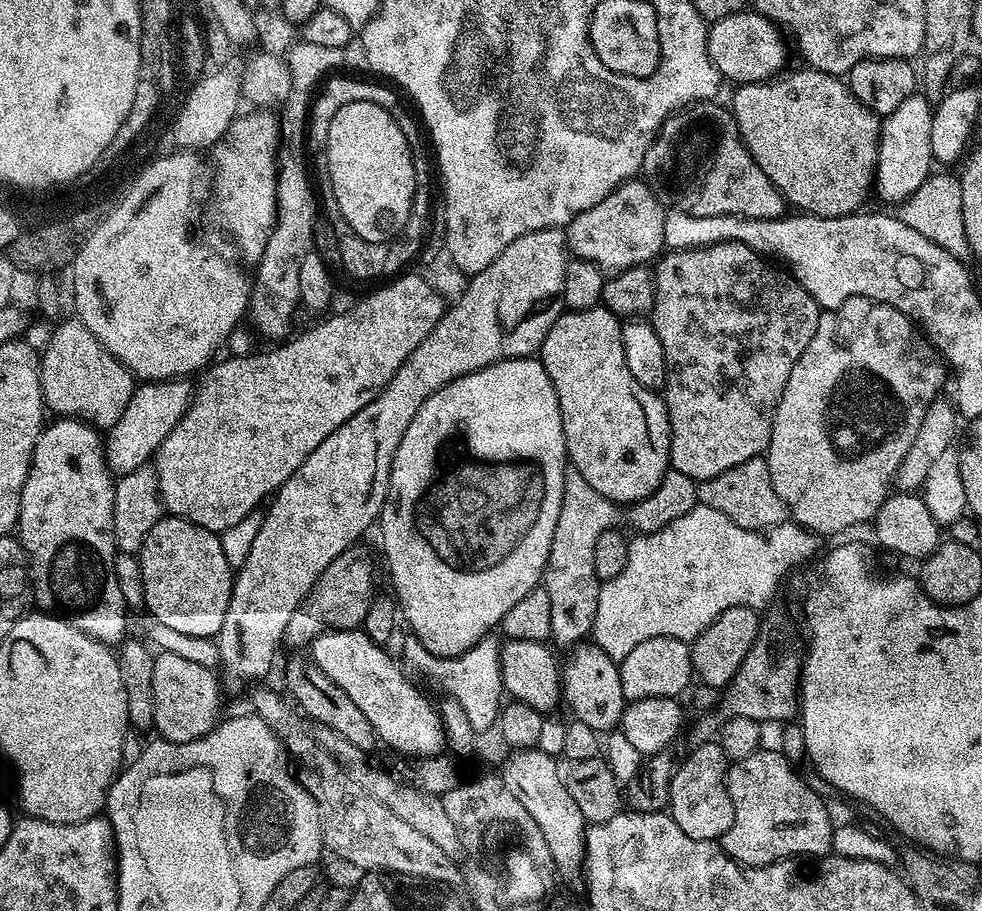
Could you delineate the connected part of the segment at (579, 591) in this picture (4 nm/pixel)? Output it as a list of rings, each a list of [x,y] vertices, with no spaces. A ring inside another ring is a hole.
[[[568,468],[563,478],[562,505],[542,581],[543,588],[550,594],[553,641],[575,646],[591,633],[600,593],[594,570],[594,547],[602,533],[619,525],[620,512],[621,507],[600,495],[579,470]]]

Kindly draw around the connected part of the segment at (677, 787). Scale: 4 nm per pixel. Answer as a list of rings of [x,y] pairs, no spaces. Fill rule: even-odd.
[[[709,742],[695,745],[691,749],[692,753],[684,761],[675,765],[672,773],[672,785],[670,786],[670,798],[668,808],[674,822],[682,830],[682,834],[690,834],[690,838],[699,840],[719,841],[721,836],[734,826],[734,802],[730,802],[728,793],[728,781],[726,779],[726,753],[719,743]]]

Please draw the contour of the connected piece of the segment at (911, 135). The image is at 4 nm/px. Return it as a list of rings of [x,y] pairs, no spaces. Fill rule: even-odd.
[[[923,95],[907,96],[902,106],[898,106],[898,110],[886,117],[886,126],[880,129],[880,153],[876,159],[874,192],[888,204],[903,204],[906,198],[910,198],[910,194],[914,194],[914,190],[918,190],[918,186],[922,186],[922,182],[926,182],[933,171],[930,130],[934,108],[931,107],[933,105]]]

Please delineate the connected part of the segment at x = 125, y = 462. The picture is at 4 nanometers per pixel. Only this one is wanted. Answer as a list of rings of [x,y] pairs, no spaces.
[[[184,378],[174,380],[149,380],[141,383],[135,389],[130,398],[130,402],[126,402],[124,413],[115,417],[112,429],[109,430],[108,436],[103,437],[104,441],[104,458],[108,462],[108,469],[117,477],[130,474],[134,470],[145,467],[155,457],[156,451],[162,446],[162,442],[166,442],[166,438],[170,434],[170,430],[174,430],[174,426],[178,426],[178,422],[182,418],[182,414],[186,414],[189,404],[192,403],[194,395],[193,385]]]

